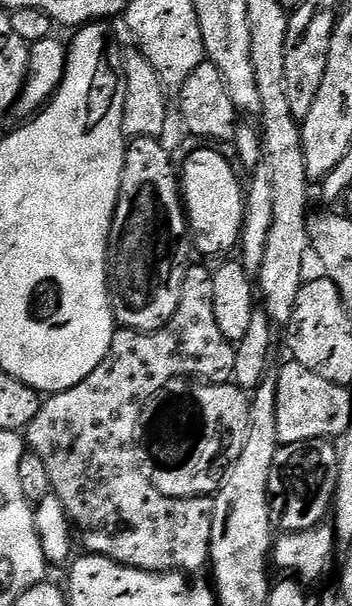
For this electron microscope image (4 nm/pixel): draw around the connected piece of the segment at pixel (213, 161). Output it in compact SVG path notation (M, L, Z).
M196 151L184 167L182 163L182 202L191 230L200 234L194 239L195 250L197 247L204 255L220 255L241 242L246 191L242 185L240 188L237 168L233 167L216 151Z

